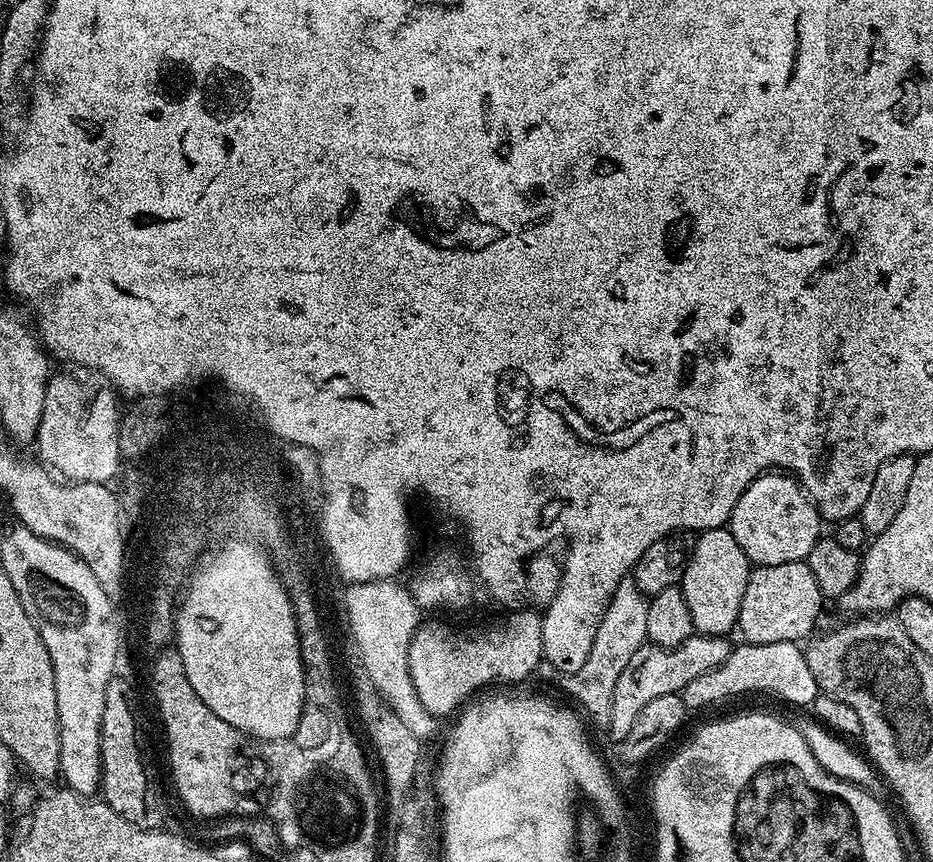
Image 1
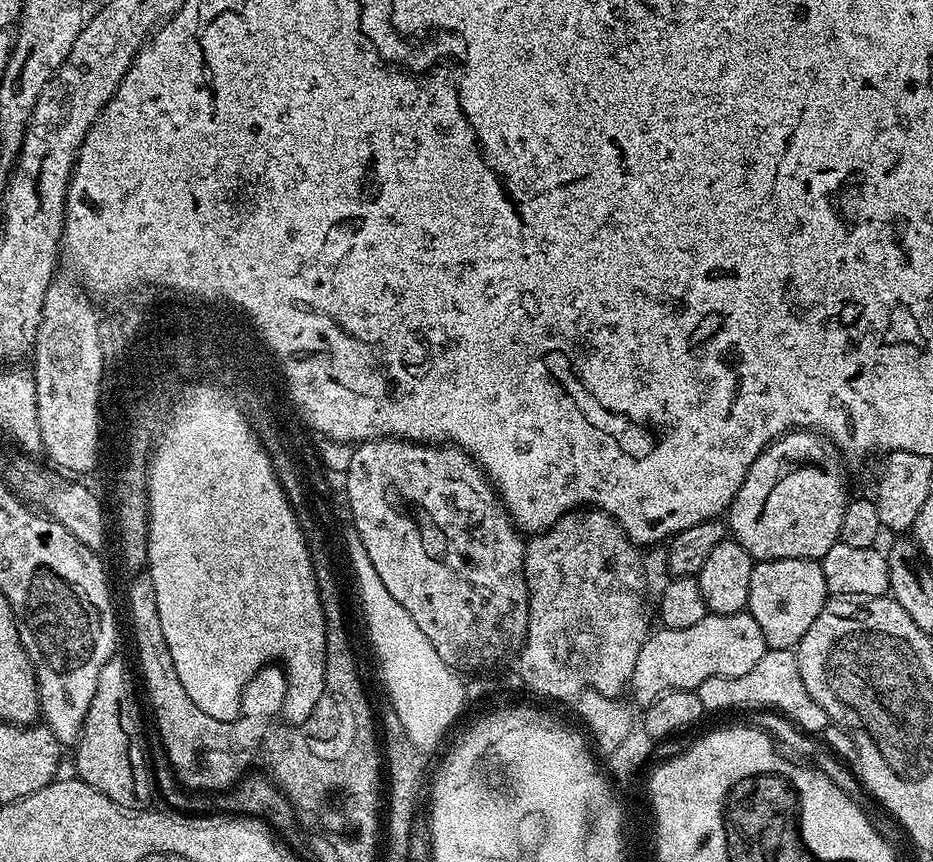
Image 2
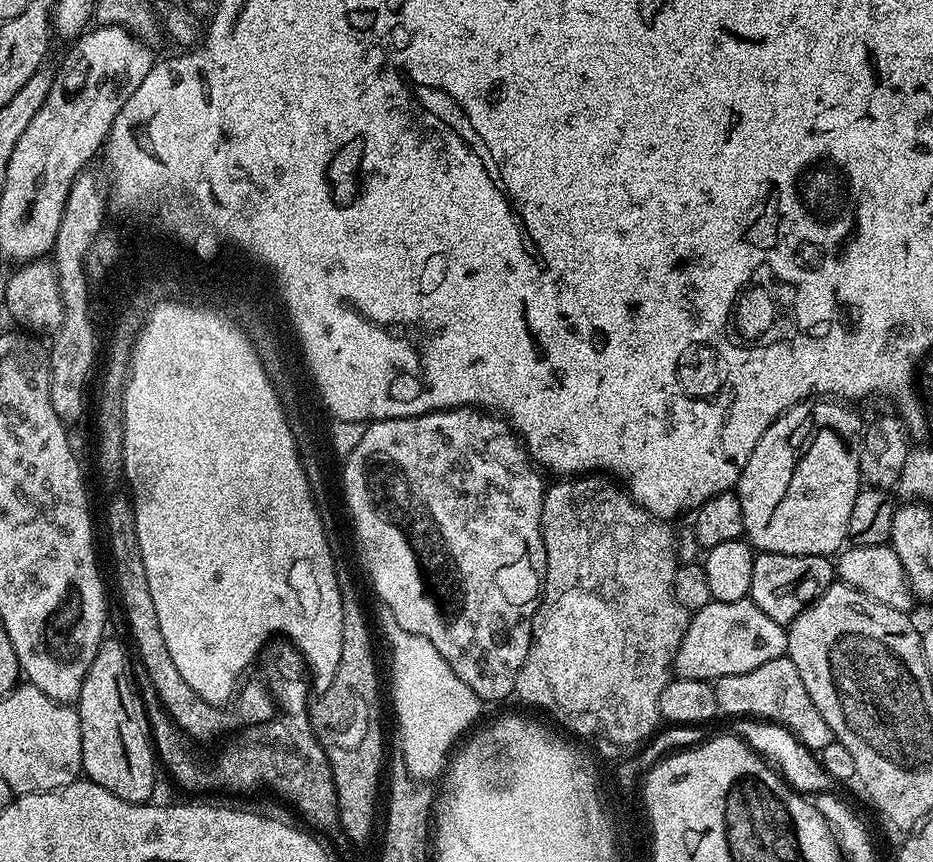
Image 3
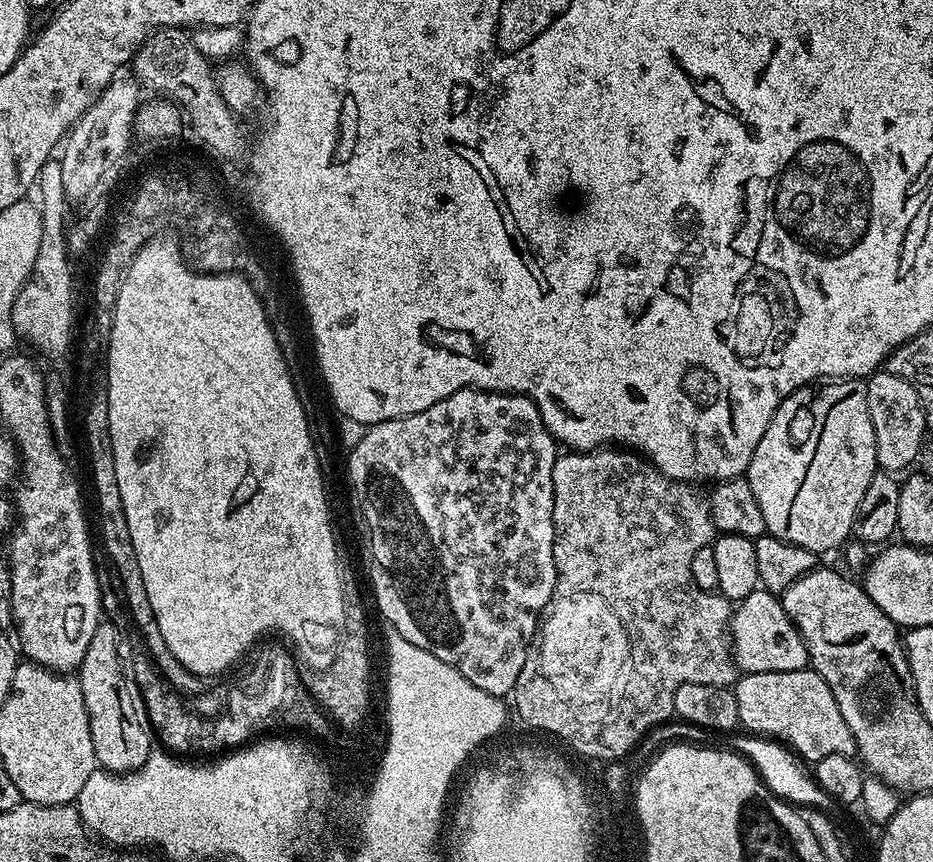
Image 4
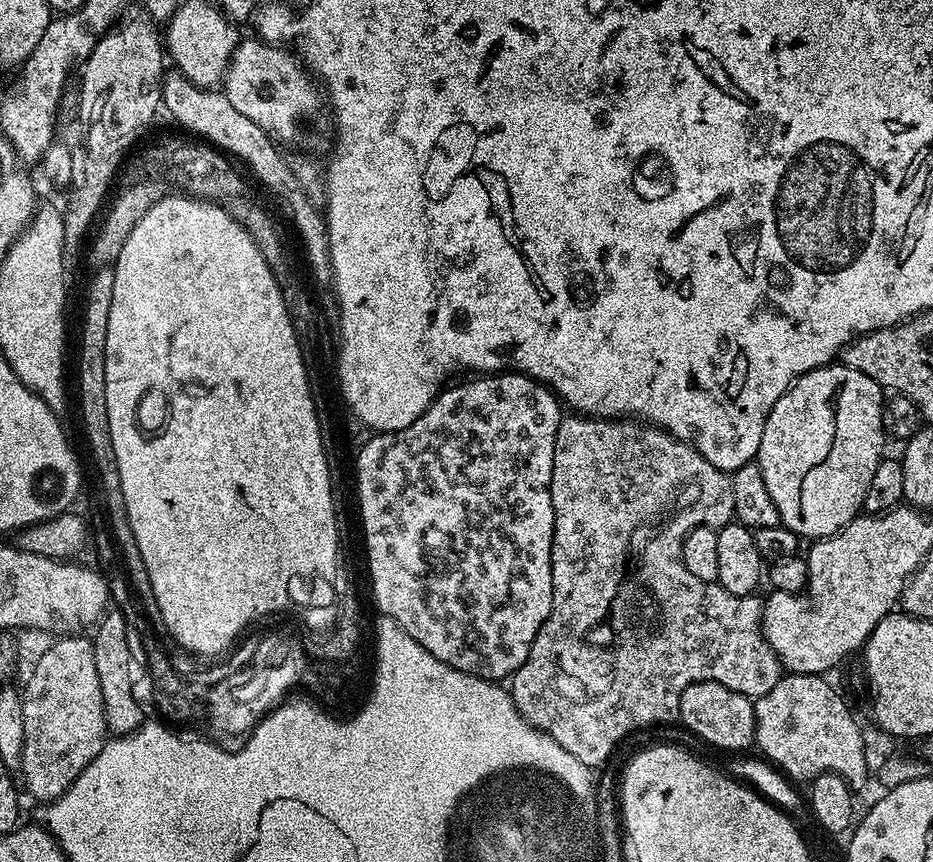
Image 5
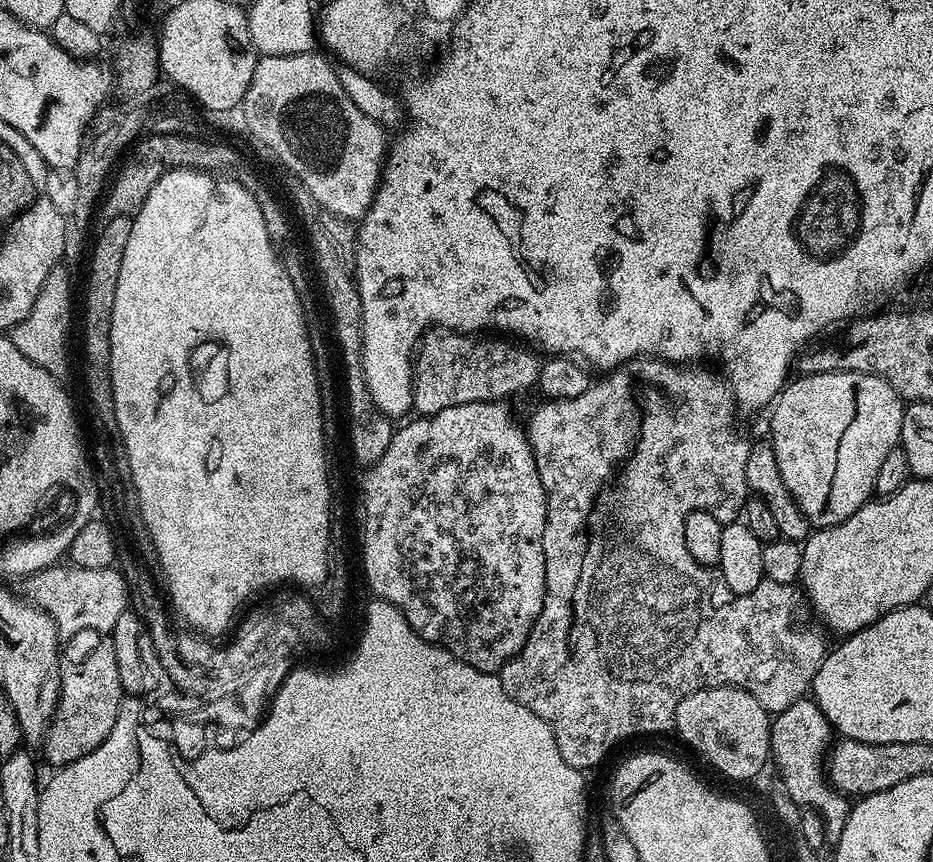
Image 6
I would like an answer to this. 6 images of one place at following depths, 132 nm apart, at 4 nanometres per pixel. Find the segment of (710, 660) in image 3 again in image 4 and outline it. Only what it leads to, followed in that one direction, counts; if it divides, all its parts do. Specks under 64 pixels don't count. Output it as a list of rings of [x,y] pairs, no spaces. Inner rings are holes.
[[[757,590],[735,605],[730,625],[732,658],[741,673],[785,672],[808,668],[808,648],[780,604],[780,596]]]

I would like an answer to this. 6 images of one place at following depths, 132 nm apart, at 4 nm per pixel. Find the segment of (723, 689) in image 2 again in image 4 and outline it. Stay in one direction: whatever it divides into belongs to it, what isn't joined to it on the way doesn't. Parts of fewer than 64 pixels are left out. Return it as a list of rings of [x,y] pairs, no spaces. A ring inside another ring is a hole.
[[[803,668],[785,672],[745,672],[734,685],[739,727],[758,737],[771,738],[787,746],[804,762],[826,758],[826,754],[857,755],[854,734],[830,694],[830,686],[818,673]]]

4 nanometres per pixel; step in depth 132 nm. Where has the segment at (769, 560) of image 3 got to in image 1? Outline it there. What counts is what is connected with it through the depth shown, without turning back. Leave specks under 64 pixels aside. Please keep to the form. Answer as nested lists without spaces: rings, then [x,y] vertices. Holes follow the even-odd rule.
[[[805,561],[753,567],[746,582],[746,594],[742,594],[738,632],[749,644],[803,641],[803,636],[815,626],[820,616],[820,603],[818,582],[814,582],[814,574],[810,574],[810,566]]]

